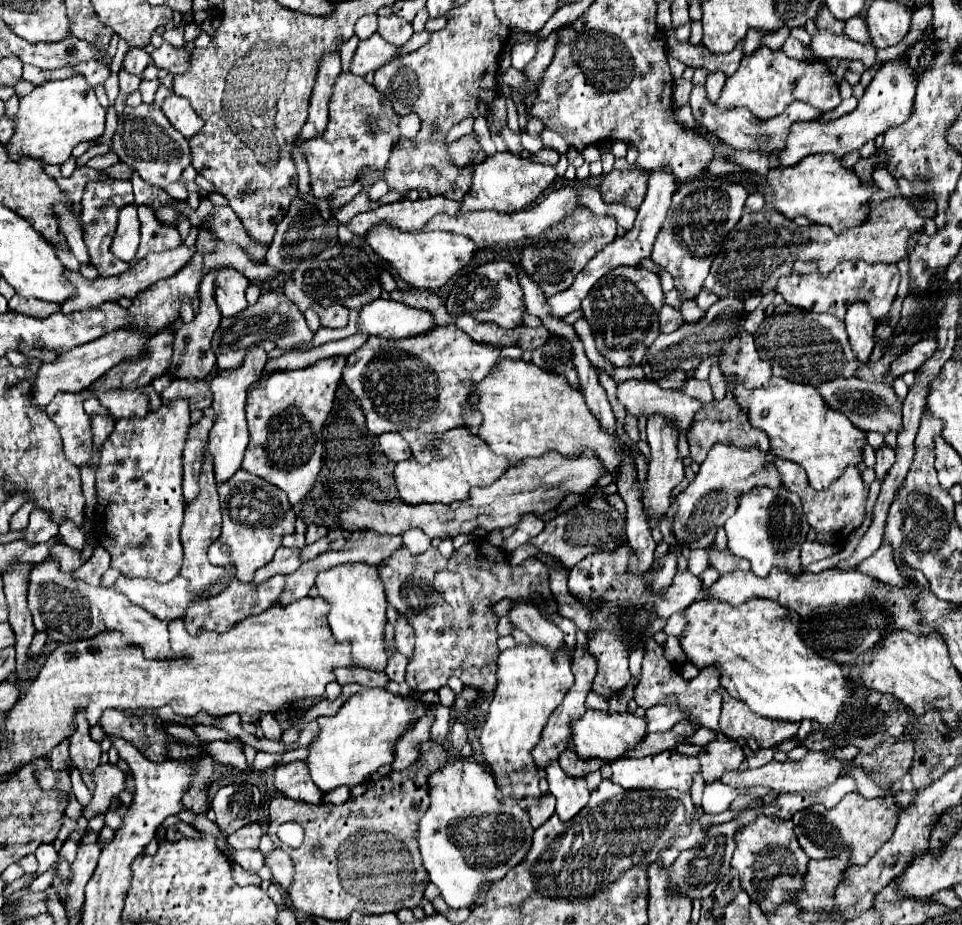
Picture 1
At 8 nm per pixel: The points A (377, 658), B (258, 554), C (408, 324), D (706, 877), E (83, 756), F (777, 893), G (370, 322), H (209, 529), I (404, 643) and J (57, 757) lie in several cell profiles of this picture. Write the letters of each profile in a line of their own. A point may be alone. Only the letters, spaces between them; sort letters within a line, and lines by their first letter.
A
B
C G
D
E
F
H
I
J

